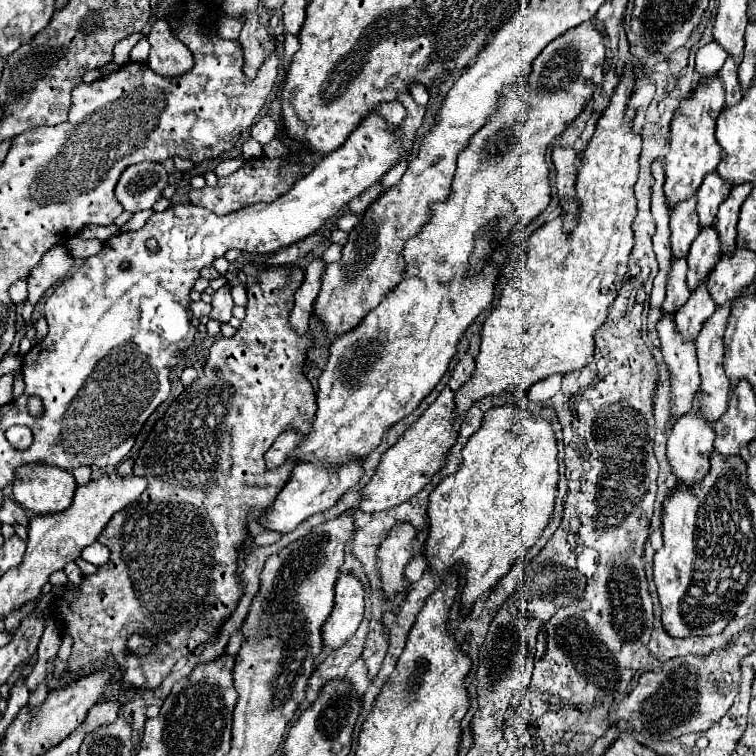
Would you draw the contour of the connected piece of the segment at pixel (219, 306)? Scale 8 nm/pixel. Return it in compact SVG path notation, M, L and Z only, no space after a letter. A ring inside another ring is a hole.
M225 284L225 286L221 286L215 294L213 294L213 302L211 302L211 306L213 306L213 310L211 310L211 318L215 318L215 320L219 320L219 322L229 322L229 318L231 318L231 310L233 310L233 298L231 298L231 294L229 294L229 290L231 290L231 286L229 284Z

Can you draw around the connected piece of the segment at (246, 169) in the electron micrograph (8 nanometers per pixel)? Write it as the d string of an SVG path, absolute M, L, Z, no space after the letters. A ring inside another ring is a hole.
M259 156L259 158L251 158L247 160L237 172L233 172L231 176L219 178L217 186L205 186L201 190L193 190L189 192L191 204L199 206L199 208L207 208L211 212L215 212L217 216L235 212L243 206L249 206L253 202L273 202L277 200L281 194L289 192L293 188L293 184L309 174L315 166L313 164L301 164L301 162L291 162L287 158L267 158L267 156Z

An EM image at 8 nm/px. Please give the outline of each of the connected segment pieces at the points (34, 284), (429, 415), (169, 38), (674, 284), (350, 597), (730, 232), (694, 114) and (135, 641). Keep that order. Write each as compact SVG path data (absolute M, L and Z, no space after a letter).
M53 246L43 258L41 262L31 270L27 282L29 282L29 304L35 306L41 296L57 282L63 280L65 274L71 270L73 266L73 256L67 254L65 246Z
M465 354L455 372L451 374L451 380L447 382L447 386L443 388L443 392L435 398L435 402L419 416L417 422L413 422L413 426L409 426L409 430L405 430L405 434L397 440L395 446L391 446L383 456L381 462L373 474L373 478L361 488L361 496L359 496L359 510L363 512L381 512L381 510L389 510L393 506L399 506L401 502L409 500L413 494L417 494L429 480L431 476L443 466L445 462L445 452L455 444L455 432L453 432L453 398L455 392L471 378L475 370L475 360L471 358L471 354Z
M157 20L147 38L151 42L151 54L147 64L157 74L175 78L193 68L193 56L189 48L177 36L173 36L167 20Z
M671 258L671 272L667 274L667 298L663 302L665 312L677 312L687 302L691 294L689 286L685 286L687 270L685 258Z
M339 574L335 584L335 606L329 620L323 626L325 648L335 650L355 634L365 610L363 598L363 582L353 574Z
M733 186L725 202L719 206L715 228L721 236L721 252L731 252L735 248L737 238L737 222L739 222L739 208L747 200L753 186Z
M719 74L711 78L701 78L699 84L689 92L687 98L681 100L673 120L671 120L671 136L669 136L669 150L665 156L665 196L667 204L673 206L697 192L707 172L713 172L717 164L723 160L723 150L715 140L715 120L725 106L725 86Z
M133 634L129 640L127 640L127 646L131 650L137 650L139 654L149 654L151 652L151 644L155 644L153 640L141 636L141 634Z

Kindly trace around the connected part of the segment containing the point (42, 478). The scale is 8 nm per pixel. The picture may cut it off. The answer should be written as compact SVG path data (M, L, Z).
M31 464L21 466L15 472L13 498L37 516L67 510L73 502L75 490L77 484L73 474L55 466Z

